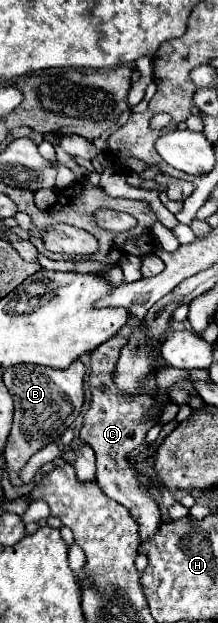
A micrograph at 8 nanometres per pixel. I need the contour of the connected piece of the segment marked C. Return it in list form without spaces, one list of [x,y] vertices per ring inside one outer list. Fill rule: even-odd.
[[[117,335],[117,337],[111,337],[107,343],[99,345],[95,351],[91,351],[91,369],[89,369],[91,405],[83,417],[81,441],[89,443],[97,455],[97,485],[109,499],[115,499],[117,503],[125,505],[131,511],[131,515],[139,523],[141,541],[145,541],[147,537],[151,537],[157,531],[157,527],[161,523],[161,513],[159,513],[157,503],[139,485],[135,471],[131,471],[127,453],[145,445],[145,435],[153,425],[159,423],[165,403],[157,397],[159,387],[155,383],[155,375],[151,375],[151,379],[147,379],[147,383],[143,383],[143,395],[139,395],[139,399],[127,399],[123,395],[123,391],[119,391],[119,387],[115,387],[113,371],[115,371],[115,363],[117,363],[119,353],[125,347],[125,343],[127,343],[127,337]]]

